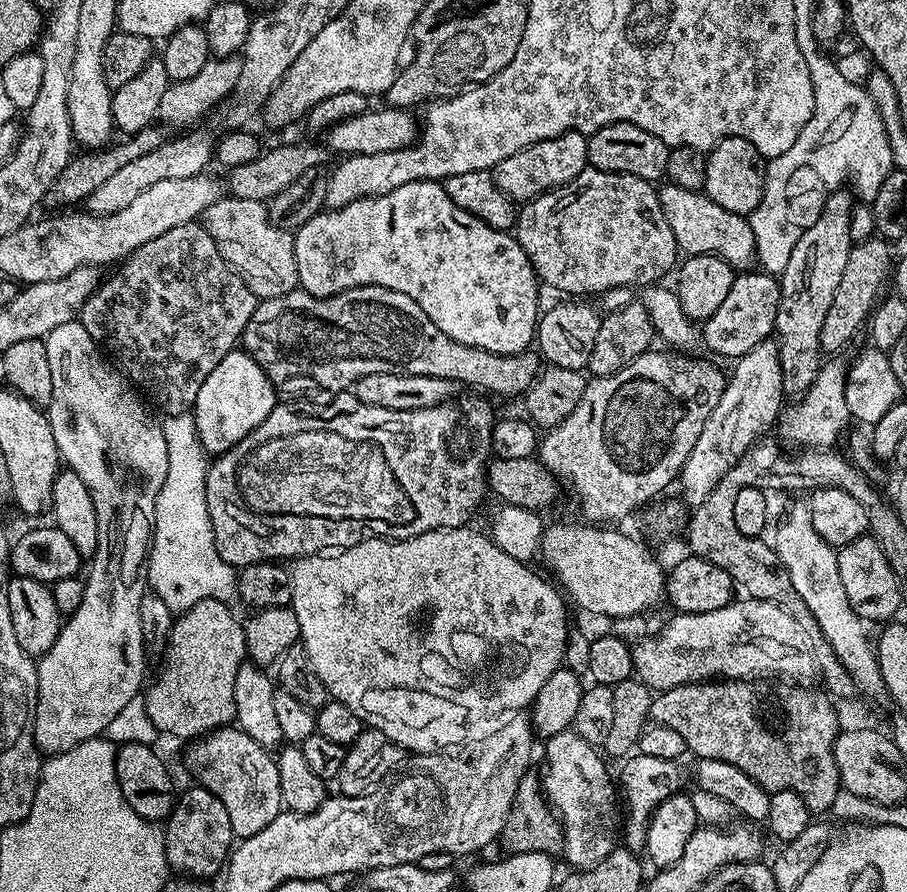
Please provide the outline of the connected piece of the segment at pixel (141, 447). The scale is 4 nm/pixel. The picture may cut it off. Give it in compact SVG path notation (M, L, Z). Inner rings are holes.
M72 319L70 322L62 322L62 326L54 326L54 330L49 332L44 345L46 350L52 353L54 361L54 371L56 373L56 385L54 386L54 398L52 403L47 405L46 415L48 421L52 424L56 445L60 447L62 460L71 471L78 474L78 478L82 478L82 482L86 482L86 486L90 490L90 494L94 498L94 508L98 514L98 546L96 552L90 557L92 569L89 570L88 576L84 580L84 597L78 606L76 612L71 613L63 621L58 638L54 642L54 646L50 646L50 650L39 657L36 665L36 673L38 674L38 698L36 699L36 717L32 723L32 733L36 739L36 746L44 754L55 754L57 752L65 752L72 747L78 746L79 743L86 742L88 739L94 739L104 734L110 726L110 722L114 721L118 712L132 698L134 698L145 683L144 680L144 656L146 657L146 649L144 647L144 635L142 634L142 622L138 618L138 610L142 606L142 598L146 594L146 565L150 555L150 545L152 543L152 530L156 518L156 496L160 492L162 482L166 482L166 470L168 469L168 451L166 450L166 438L164 437L164 425L159 419L148 413L148 408L142 401L136 397L137 389L124 381L124 376L104 357L102 349L96 345L96 340L92 337L92 332L84 324L79 324L79 319Z

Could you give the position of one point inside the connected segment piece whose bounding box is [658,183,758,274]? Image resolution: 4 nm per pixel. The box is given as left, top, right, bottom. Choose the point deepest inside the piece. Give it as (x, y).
(701, 228)

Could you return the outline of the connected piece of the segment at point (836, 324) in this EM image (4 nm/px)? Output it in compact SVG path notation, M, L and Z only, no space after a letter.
M873 238L870 240L864 240L861 244L853 244L850 250L850 258L846 258L846 270L842 270L842 282L838 282L838 290L834 290L834 298L830 302L830 308L826 314L826 320L822 322L822 334L820 335L821 341L825 345L828 344L832 348L840 348L856 330L869 319L870 313L877 303L878 295L876 291L880 288L880 283L884 280L884 275L889 275L890 272L890 260L888 264L888 243L882 238Z

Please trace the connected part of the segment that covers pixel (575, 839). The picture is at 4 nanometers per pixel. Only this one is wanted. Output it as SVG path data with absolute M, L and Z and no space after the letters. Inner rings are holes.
M575 730L549 736L545 744L548 745L544 748L544 760L548 765L544 768L544 790L547 803L554 809L566 833L566 849L562 856L572 863L573 869L593 868L610 855L618 840L608 768L600 761L601 753Z

